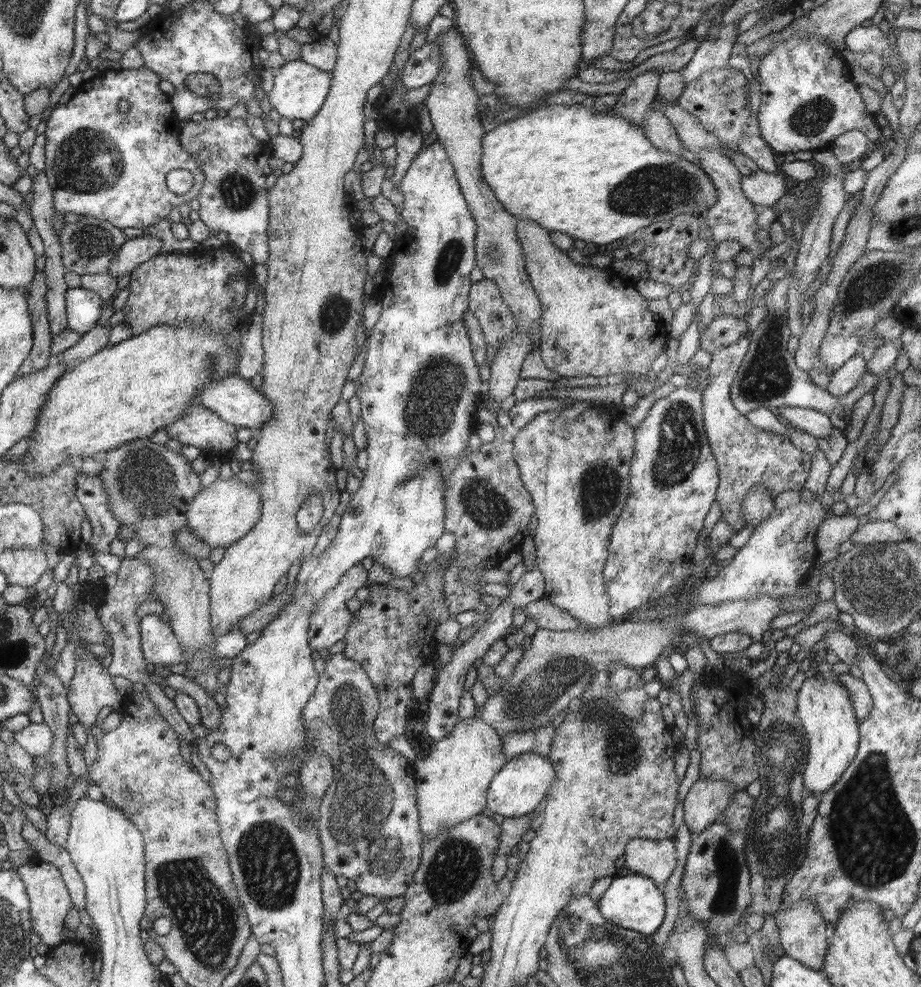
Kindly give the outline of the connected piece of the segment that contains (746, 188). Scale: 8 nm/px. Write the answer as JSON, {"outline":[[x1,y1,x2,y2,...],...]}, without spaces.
{"outline":[[760,169,754,174,742,175,740,186,750,203,770,208,788,192,782,173,773,174]]}

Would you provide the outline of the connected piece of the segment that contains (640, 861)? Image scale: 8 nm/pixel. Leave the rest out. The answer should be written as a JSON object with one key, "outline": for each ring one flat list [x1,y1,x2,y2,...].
{"outline":[[632,839,623,857,627,868,639,875,651,877,656,884,664,885,676,868,676,849,672,839]]}

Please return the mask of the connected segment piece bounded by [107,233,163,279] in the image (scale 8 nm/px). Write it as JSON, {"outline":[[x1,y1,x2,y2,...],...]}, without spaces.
{"outline":[[148,233,128,239,110,263,107,273,116,279,126,272,131,273,136,267,158,255,162,244,160,239]]}

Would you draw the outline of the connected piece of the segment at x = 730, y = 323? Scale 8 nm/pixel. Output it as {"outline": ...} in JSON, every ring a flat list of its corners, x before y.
{"outline":[[720,315,702,329,698,345,700,345,700,350,712,354,716,349,734,345,736,341,745,336,745,332,748,332,745,318]]}

